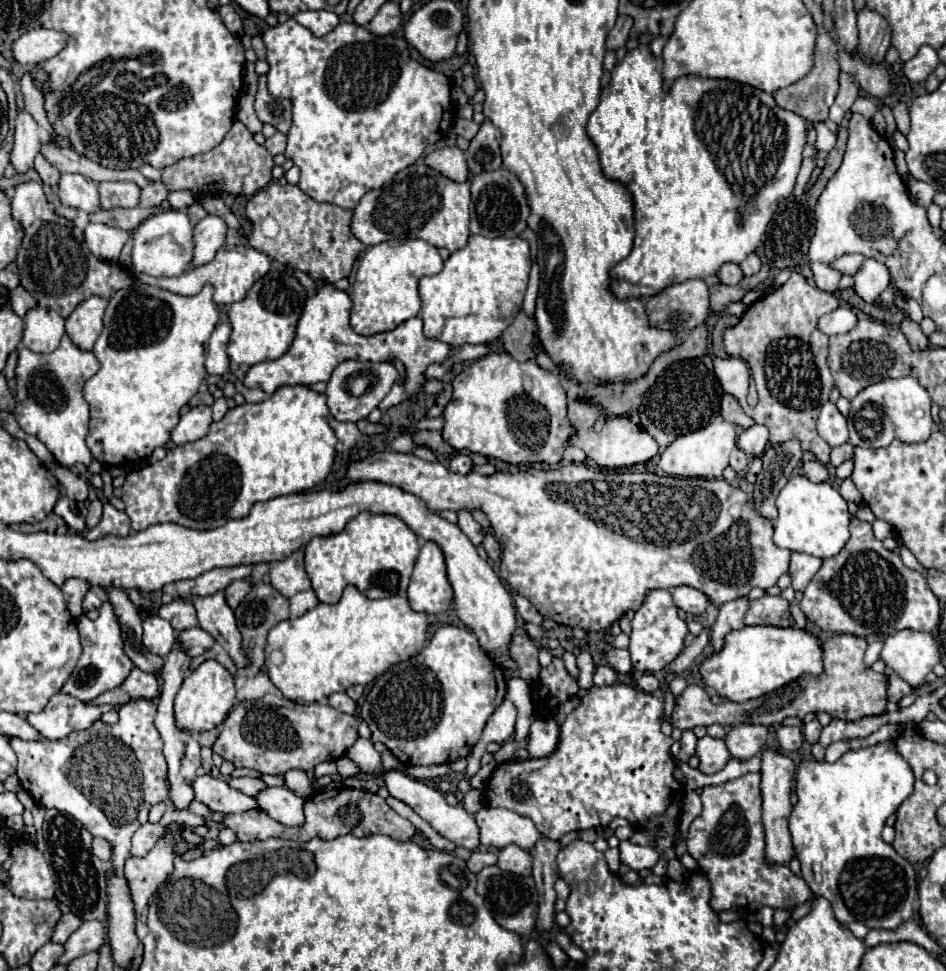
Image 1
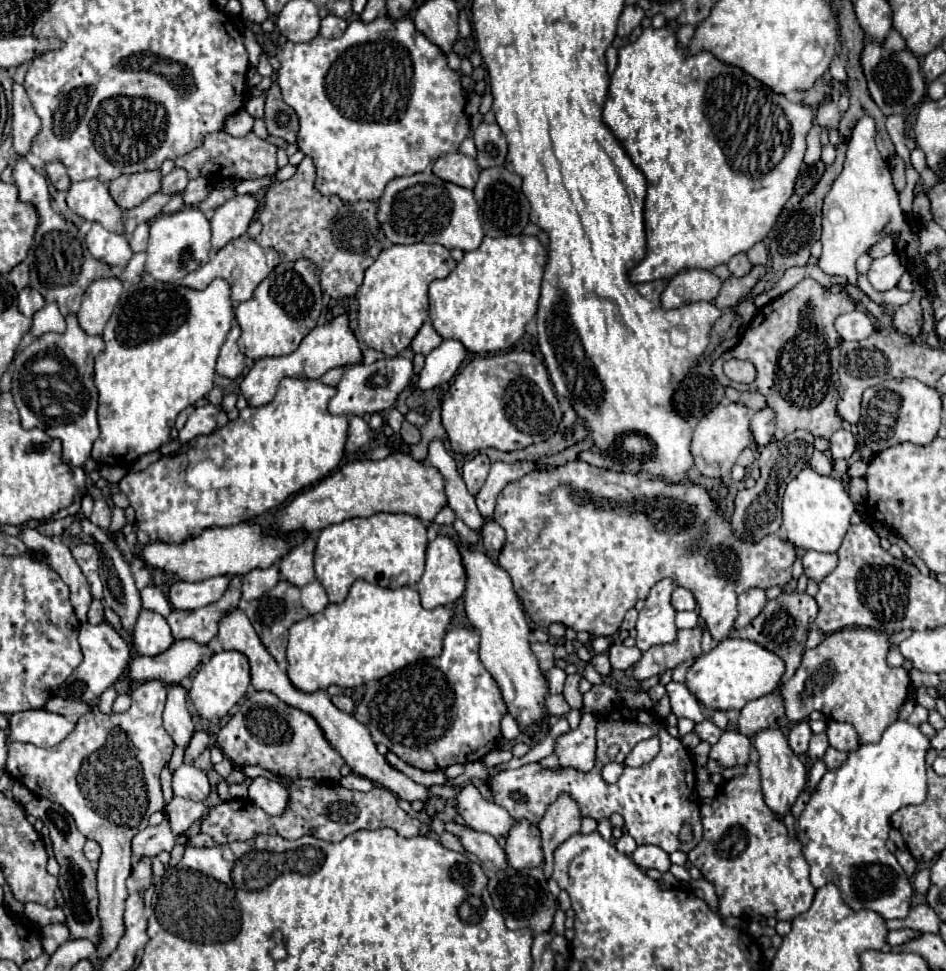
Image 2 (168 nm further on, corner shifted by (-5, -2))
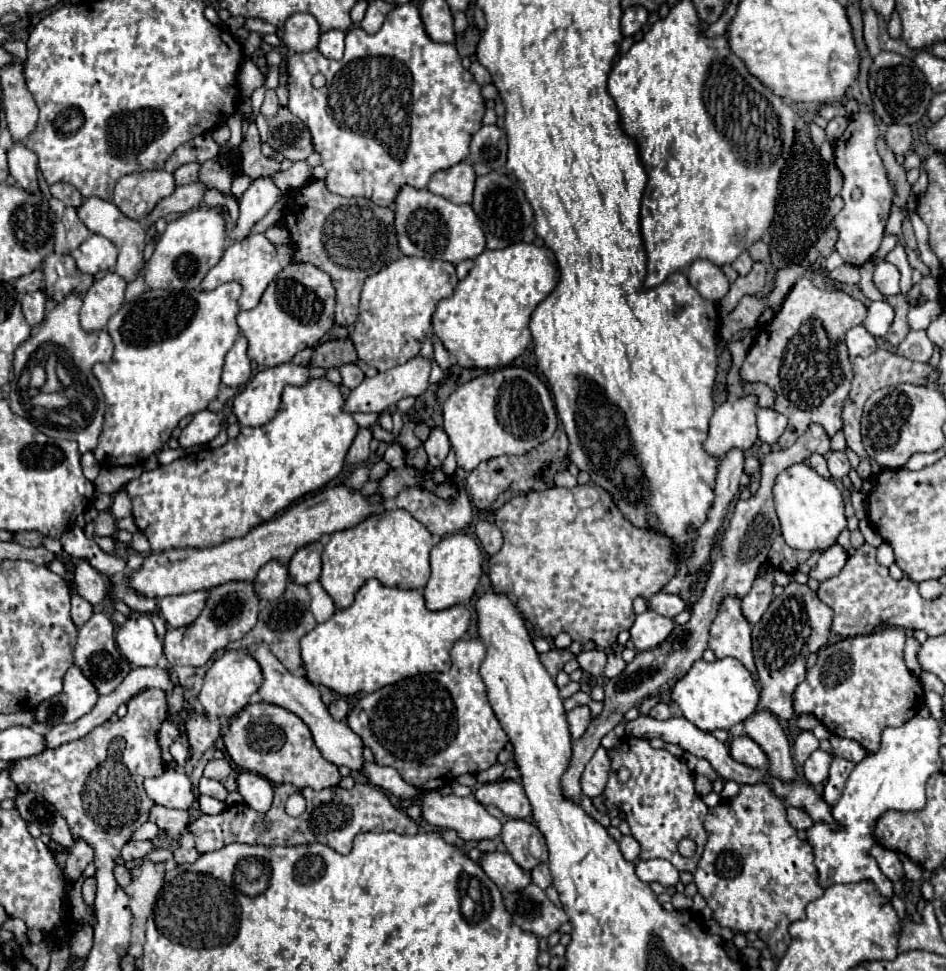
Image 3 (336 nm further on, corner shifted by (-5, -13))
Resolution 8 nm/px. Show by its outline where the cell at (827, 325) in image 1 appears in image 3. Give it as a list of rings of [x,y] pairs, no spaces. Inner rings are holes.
[[[863,325],[853,327],[847,333],[845,343],[847,343],[847,349],[849,349],[851,357],[867,357],[867,355],[871,355],[877,349],[875,337]]]

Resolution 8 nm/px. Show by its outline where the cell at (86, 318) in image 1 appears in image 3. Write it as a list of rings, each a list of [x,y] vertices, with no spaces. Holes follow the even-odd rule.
[[[109,271],[103,279],[97,279],[83,299],[81,327],[85,331],[103,329],[109,317],[117,313],[119,307],[123,305],[125,287],[127,287],[127,281],[115,271]]]

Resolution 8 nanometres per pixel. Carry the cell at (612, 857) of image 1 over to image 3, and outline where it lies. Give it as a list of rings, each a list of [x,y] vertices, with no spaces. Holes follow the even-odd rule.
[[[623,835],[623,839],[619,841],[619,847],[621,847],[621,853],[625,859],[635,861],[639,857],[639,843],[631,835]]]

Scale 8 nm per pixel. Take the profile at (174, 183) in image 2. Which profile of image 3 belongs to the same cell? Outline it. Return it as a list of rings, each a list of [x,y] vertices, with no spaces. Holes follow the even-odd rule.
[[[197,161],[181,165],[181,167],[175,171],[175,181],[177,181],[177,185],[185,185],[185,183],[197,181],[199,169],[201,169],[201,163],[197,163]]]

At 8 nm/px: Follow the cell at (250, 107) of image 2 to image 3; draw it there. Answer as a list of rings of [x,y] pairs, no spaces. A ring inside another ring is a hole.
[[[267,89],[265,91],[265,101],[261,105],[261,115],[265,117],[273,117],[279,109],[279,101],[277,101],[277,95],[275,95],[275,89]]]

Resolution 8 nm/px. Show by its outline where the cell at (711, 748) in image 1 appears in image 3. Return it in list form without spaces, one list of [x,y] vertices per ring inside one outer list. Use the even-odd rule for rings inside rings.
[[[747,735],[737,737],[737,739],[731,741],[729,747],[731,747],[731,757],[735,761],[745,763],[745,765],[753,765],[757,769],[761,769],[761,767],[767,769],[769,767],[769,759],[767,759],[765,751],[751,737],[747,737]]]

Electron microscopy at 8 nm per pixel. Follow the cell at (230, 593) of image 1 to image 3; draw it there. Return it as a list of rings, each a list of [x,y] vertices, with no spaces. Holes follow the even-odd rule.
[[[269,561],[261,567],[261,571],[253,583],[255,583],[257,595],[261,599],[277,599],[277,597],[281,597],[281,593],[285,593],[287,581],[289,581],[287,565],[279,563],[279,561]]]

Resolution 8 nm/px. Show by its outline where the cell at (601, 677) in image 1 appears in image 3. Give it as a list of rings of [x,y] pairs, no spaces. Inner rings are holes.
[[[601,649],[581,651],[581,653],[577,655],[577,661],[579,661],[581,669],[587,671],[587,673],[591,673],[591,675],[601,675],[603,669],[605,669],[605,663],[607,663],[605,653],[603,653]]]

